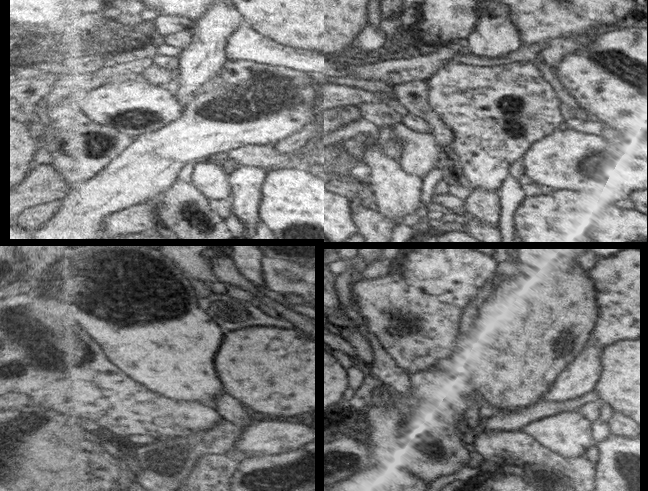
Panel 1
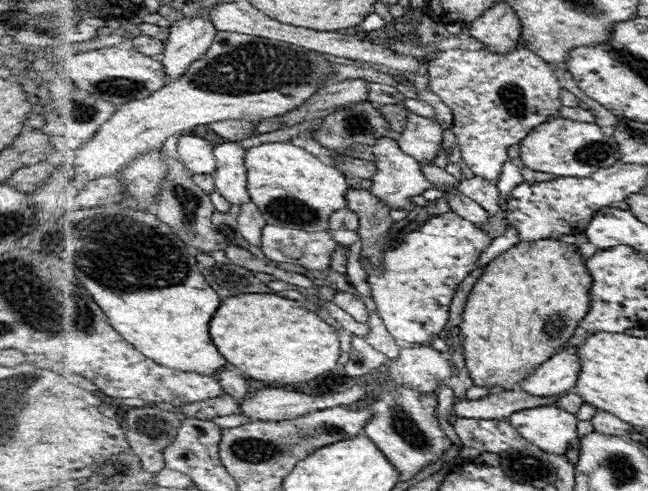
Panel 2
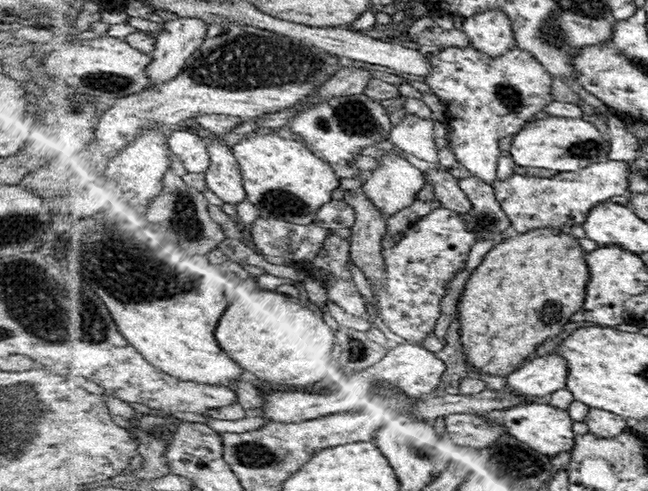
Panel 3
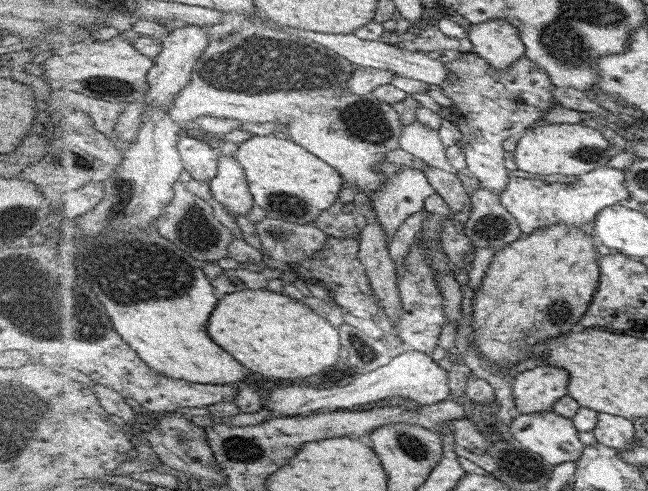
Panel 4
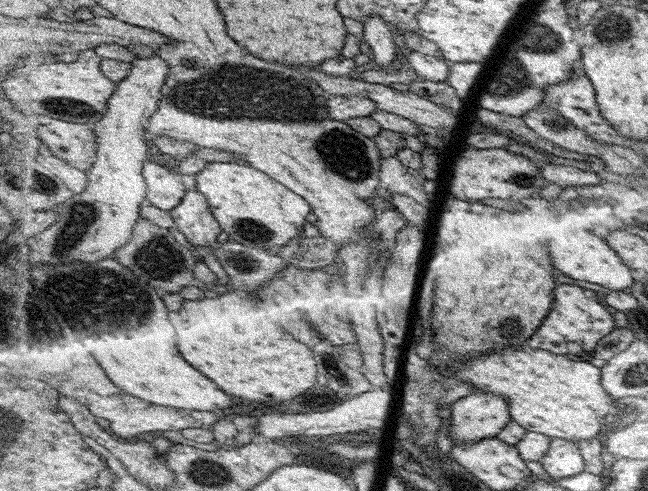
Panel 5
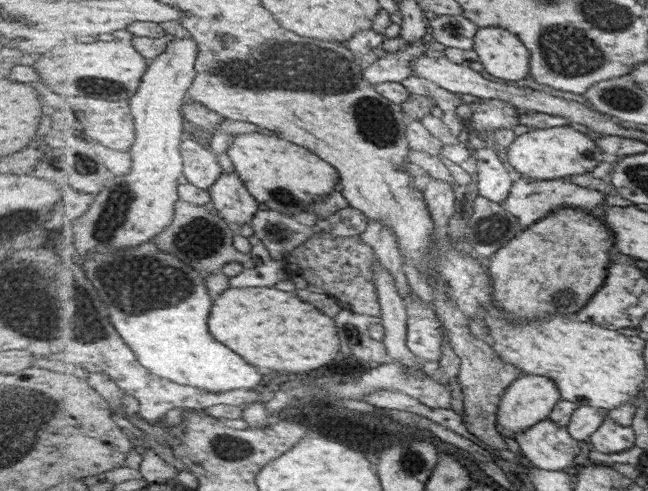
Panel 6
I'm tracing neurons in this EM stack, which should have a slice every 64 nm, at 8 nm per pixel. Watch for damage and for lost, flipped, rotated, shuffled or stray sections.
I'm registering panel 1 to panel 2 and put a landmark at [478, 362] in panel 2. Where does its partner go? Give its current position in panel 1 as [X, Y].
[491, 375]

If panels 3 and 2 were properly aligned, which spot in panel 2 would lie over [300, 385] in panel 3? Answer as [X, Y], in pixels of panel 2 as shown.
[293, 381]

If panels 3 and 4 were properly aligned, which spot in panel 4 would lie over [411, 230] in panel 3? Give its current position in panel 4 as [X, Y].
[418, 235]

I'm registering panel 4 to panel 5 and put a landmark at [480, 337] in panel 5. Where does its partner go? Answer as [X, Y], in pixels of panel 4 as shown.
[532, 315]

